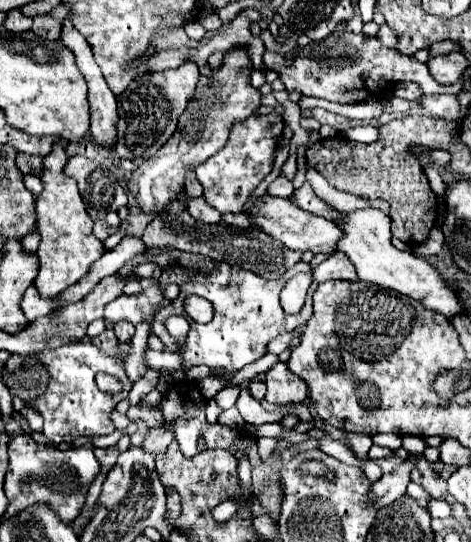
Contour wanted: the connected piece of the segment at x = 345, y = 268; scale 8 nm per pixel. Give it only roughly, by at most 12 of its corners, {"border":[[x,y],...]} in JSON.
{"border":[[345,253],[329,255],[313,271],[307,303],[317,285],[329,279],[357,281]]}

